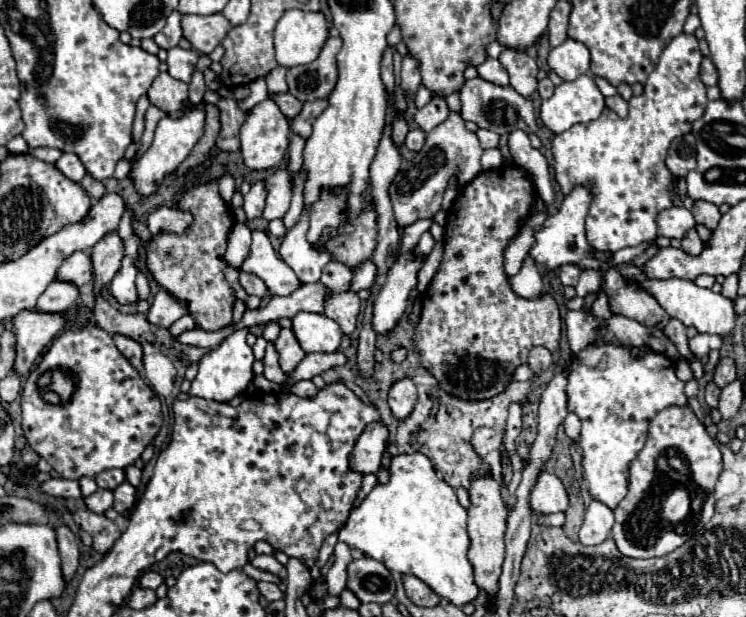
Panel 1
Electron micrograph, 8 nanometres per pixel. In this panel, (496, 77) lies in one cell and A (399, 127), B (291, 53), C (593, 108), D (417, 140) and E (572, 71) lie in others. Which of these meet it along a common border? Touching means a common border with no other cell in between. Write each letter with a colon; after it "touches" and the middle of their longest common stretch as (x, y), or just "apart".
A: apart
B: apart
C: apart
D: apart
E: apart

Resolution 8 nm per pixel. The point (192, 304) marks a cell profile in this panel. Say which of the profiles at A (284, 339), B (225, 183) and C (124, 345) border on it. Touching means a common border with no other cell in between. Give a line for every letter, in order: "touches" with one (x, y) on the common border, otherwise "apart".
A: apart
B: touches (220, 193)
C: apart

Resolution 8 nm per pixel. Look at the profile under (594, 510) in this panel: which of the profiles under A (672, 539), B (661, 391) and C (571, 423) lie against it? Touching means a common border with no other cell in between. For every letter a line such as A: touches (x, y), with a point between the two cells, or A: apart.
A: touches (613, 522)
B: touches (602, 503)
C: apart

